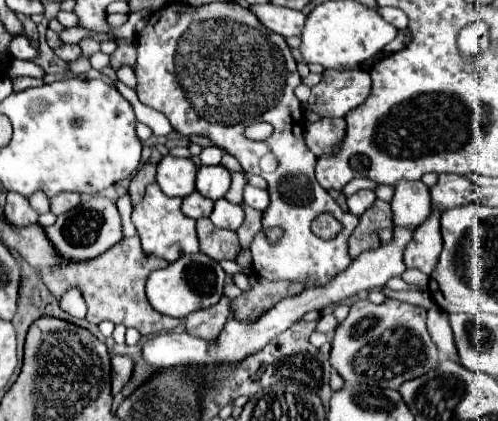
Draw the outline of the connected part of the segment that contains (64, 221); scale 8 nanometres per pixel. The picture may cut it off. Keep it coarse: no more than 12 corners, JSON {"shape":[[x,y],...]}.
{"shape":[[93,197],[43,227],[65,261],[91,261],[123,239],[119,211]]}

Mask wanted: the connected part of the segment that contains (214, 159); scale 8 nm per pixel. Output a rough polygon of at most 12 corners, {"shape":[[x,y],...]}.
{"shape":[[203,147],[199,157],[203,165],[219,165],[223,151]]}

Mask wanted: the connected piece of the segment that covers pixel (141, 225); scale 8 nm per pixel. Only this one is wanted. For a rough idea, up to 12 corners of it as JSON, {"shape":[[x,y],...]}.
{"shape":[[147,185],[133,225],[147,255],[199,251],[181,199]]}

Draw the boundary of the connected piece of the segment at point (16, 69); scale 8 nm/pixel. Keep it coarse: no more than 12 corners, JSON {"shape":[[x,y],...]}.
{"shape":[[13,61],[9,77],[45,77],[43,67],[33,61]]}

